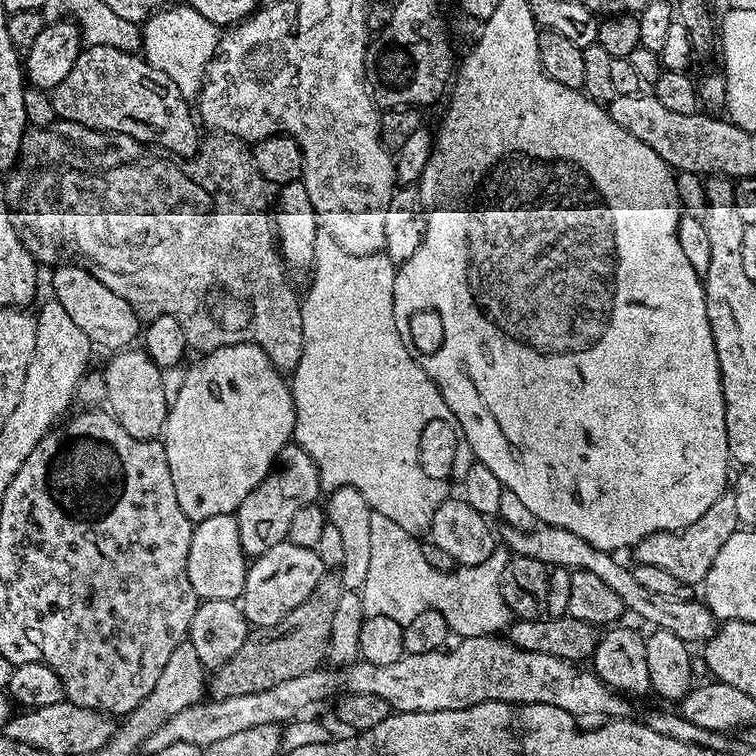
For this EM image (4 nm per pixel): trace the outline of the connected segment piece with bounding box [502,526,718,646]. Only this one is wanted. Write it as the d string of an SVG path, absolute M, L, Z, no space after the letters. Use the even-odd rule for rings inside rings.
M537 526L531 532L523 532L517 528L509 527L505 527L503 531L503 543L505 540L513 548L511 551L515 555L538 558L538 562L552 568L590 570L590 574L598 574L598 578L602 578L602 582L606 582L606 586L610 586L610 590L614 590L614 594L618 594L618 598L622 598L625 609L629 613L633 612L638 619L652 624L653 629L661 628L670 634L678 634L678 638L682 638L690 646L703 645L717 630L716 615L708 609L703 599L665 598L663 594L654 594L651 590L645 590L634 579L632 568L629 565L619 564L613 553L603 552L590 546L590 542L586 542L586 538L578 538L578 534L570 534L570 530Z

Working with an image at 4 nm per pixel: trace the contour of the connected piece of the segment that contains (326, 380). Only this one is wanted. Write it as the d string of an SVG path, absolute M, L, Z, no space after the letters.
M317 227L316 237L314 238L314 262L310 269L312 285L308 288L308 293L303 293L300 309L302 310L302 358L298 362L296 371L291 373L290 387L294 398L294 410L296 411L296 425L292 431L294 443L310 458L314 458L314 466L318 466L320 475L320 487L324 490L331 490L338 486L354 486L362 498L378 514L386 514L390 522L395 522L397 526L402 526L414 538L423 537L430 530L430 522L434 522L434 513L438 511L438 506L449 499L450 486L448 480L430 478L422 471L422 462L418 462L418 438L422 438L422 429L426 427L426 422L434 422L438 419L438 412L432 407L443 405L444 399L434 386L434 382L418 366L418 362L406 350L406 342L402 342L402 334L398 334L398 326L394 322L394 278L396 277L397 265L393 264L392 259L386 254L374 256L363 256L362 254L350 254L350 250L342 250L338 242L322 227Z

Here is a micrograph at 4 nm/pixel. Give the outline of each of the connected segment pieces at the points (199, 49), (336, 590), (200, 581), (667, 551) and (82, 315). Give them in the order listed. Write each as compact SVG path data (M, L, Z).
M169 6L151 16L142 25L144 31L144 48L146 59L162 74L173 80L174 86L182 90L182 98L189 102L195 101L204 84L204 75L208 63L216 56L216 45L219 44L221 33L217 25L209 24L202 14L193 12L187 7Z
M326 574L310 590L310 598L302 606L294 606L282 622L269 628L249 631L246 642L228 664L215 669L210 676L210 696L213 700L230 698L234 694L254 694L258 690L270 690L289 678L299 678L325 663L330 642L330 630L334 626L334 614L338 600L342 598L339 575Z
M214 514L214 518L195 521L190 538L190 554L186 558L186 574L194 586L197 601L235 600L244 594L250 560L238 538L238 522L233 514Z
M721 494L690 526L679 528L677 532L655 532L639 540L634 549L634 560L636 564L659 566L674 574L674 578L682 578L682 582L700 586L706 574L710 574L710 566L714 566L714 558L718 550L722 550L726 538L730 538L730 534L737 532L740 527L734 498L731 494Z
M68 262L72 264L60 264L52 272L51 295L70 314L70 319L90 338L90 342L97 349L112 348L111 350L123 350L137 343L142 332L142 321L134 314L130 302L119 294L114 294L94 274L90 274L87 268L79 262Z

